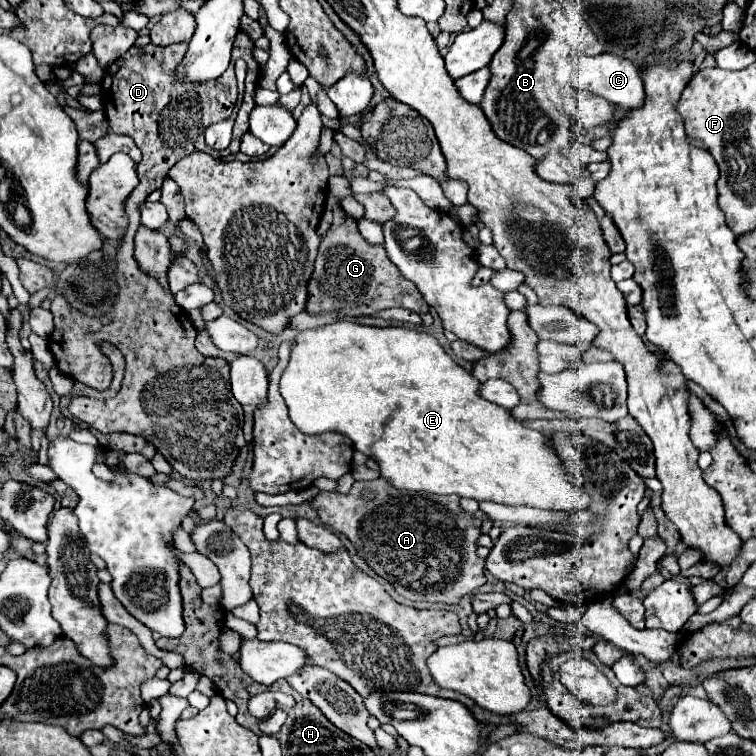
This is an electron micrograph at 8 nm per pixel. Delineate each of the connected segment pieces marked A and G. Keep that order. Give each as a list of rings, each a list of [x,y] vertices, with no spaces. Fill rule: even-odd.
[[[384,478],[370,482],[354,482],[348,494],[338,492],[320,492],[312,506],[318,510],[318,516],[324,524],[330,524],[334,530],[342,532],[358,550],[358,554],[368,562],[368,566],[382,578],[386,578],[398,594],[410,598],[412,602],[442,602],[456,604],[460,596],[470,594],[486,582],[484,560],[476,556],[476,540],[480,536],[482,520],[474,518],[470,512],[460,508],[458,496],[436,496],[436,494],[418,494],[406,490],[394,490]],[[370,488],[376,492],[374,500],[364,500],[362,490]]]
[[[340,206],[334,210],[334,222],[322,236],[312,278],[308,280],[306,312],[336,312],[338,316],[370,316],[386,308],[406,308],[416,314],[426,314],[428,304],[414,284],[390,262],[382,244],[362,240],[358,224]]]

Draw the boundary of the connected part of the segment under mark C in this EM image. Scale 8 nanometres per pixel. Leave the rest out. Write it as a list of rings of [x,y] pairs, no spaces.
[[[600,54],[600,56],[578,56],[572,64],[572,82],[578,90],[588,90],[596,96],[606,98],[608,102],[622,106],[626,110],[634,110],[644,104],[644,82],[640,76],[640,68],[616,54]]]

